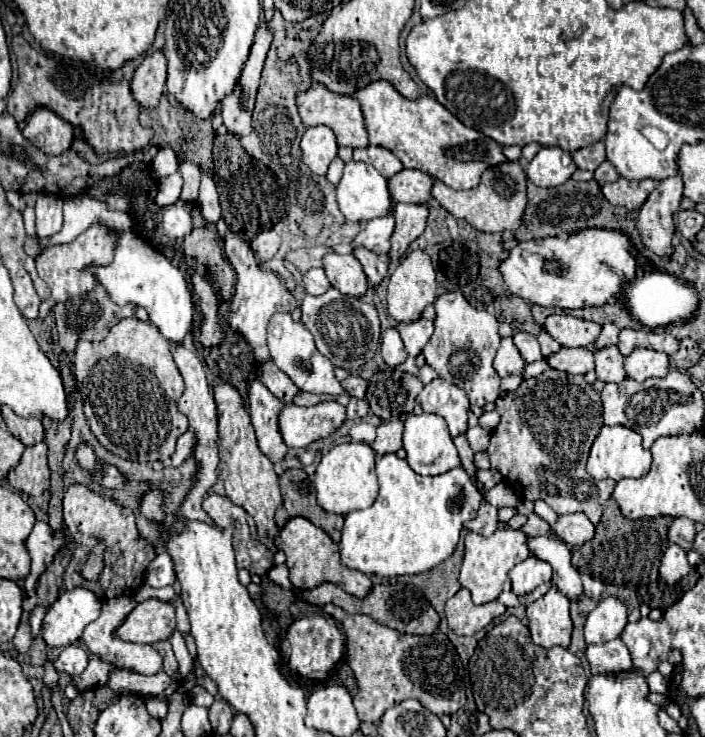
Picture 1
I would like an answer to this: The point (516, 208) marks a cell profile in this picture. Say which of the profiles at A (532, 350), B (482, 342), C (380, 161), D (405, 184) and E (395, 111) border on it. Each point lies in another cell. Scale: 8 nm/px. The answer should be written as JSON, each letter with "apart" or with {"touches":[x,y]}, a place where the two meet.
{"A":"apart","B":"apart","C":"apart","D":{"touches":[431,188]},"E":{"touches":[469,188]}}

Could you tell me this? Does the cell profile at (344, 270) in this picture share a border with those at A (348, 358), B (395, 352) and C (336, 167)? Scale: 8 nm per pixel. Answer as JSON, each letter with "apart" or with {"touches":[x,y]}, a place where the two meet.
{"A":{"touches":[344,294]},"B":"apart","C":"apart"}

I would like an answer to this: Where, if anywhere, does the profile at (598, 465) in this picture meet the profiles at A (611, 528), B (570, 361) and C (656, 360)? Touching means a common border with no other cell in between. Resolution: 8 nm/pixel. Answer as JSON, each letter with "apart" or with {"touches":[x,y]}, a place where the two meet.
{"A":"apart","B":"apart","C":"apart"}

